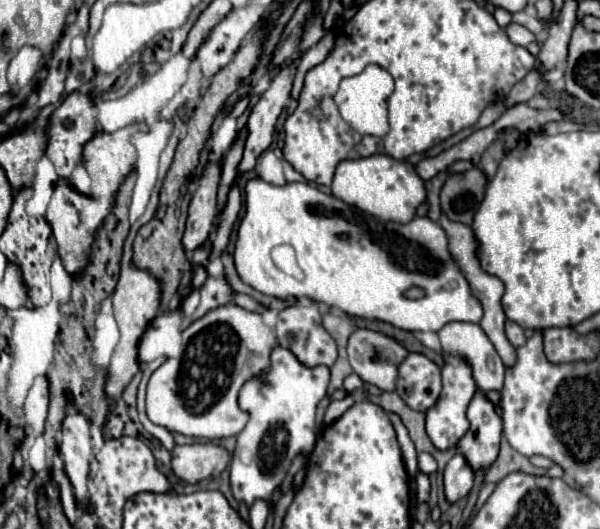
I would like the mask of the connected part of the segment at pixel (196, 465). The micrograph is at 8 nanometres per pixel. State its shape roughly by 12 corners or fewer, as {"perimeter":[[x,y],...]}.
{"perimeter":[[213,443],[175,445],[171,469],[185,483],[215,477],[227,451]]}

